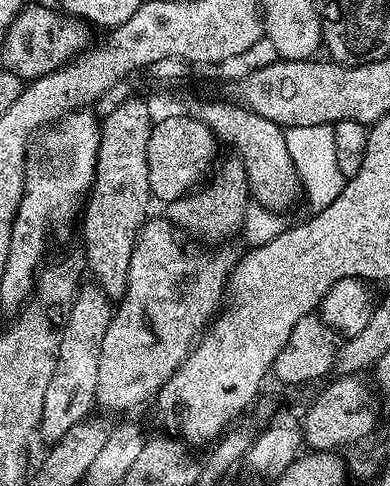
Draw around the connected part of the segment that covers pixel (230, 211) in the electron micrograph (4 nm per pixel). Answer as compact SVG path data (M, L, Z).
M230 155L223 161L224 158L207 183L166 205L168 220L183 229L189 237L204 243L224 243L227 242L224 241L227 237L232 237L235 233L237 236L244 228L246 211L250 204L250 190L243 161L236 155Z

